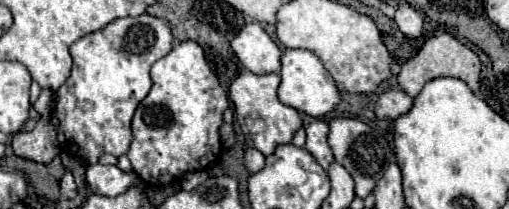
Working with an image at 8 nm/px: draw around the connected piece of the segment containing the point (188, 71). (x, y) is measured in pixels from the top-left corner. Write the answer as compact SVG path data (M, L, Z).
M196 41L176 43L166 57L158 59L152 65L150 77L154 85L146 99L138 105L132 119L134 139L128 151L128 159L144 183L170 185L174 181L180 181L186 173L208 169L220 157L220 127L224 123L222 113L228 109L228 95L222 89L214 71L208 67L204 51Z

